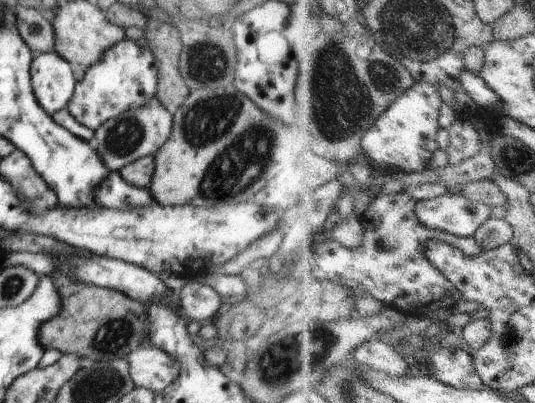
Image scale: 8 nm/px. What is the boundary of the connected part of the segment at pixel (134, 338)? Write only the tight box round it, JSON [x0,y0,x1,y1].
[38,282,148,360]

